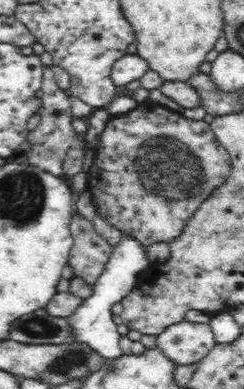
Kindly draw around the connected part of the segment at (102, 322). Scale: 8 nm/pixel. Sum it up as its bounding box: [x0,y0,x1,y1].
[69,236,149,359]

